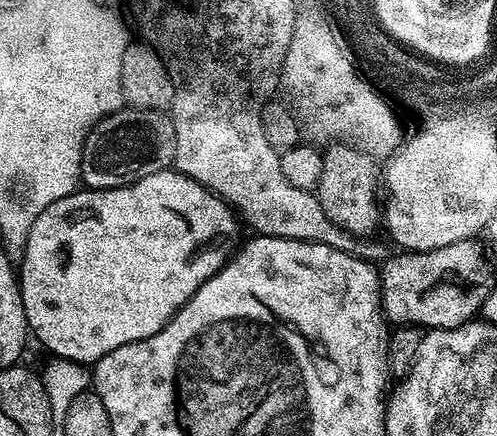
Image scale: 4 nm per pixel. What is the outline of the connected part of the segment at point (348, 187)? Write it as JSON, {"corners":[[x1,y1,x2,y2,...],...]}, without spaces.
{"corners":[[336,143,324,153,322,179,318,186,320,206,332,226,353,238,368,237,382,225,382,185,376,182,376,165,373,158,351,145]]}

